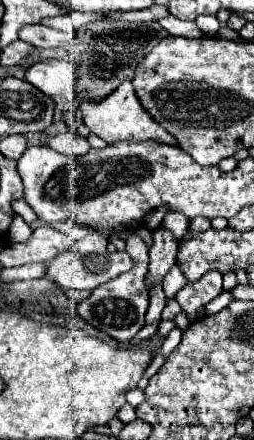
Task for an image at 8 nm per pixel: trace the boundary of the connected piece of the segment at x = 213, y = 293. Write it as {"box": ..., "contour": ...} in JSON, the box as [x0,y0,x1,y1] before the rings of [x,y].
{"box":[176,271,222,323],"contour":[[[210,271],[198,283],[188,283],[184,289],[180,289],[176,301],[180,303],[188,321],[194,323],[206,317],[204,313],[206,303],[216,299],[220,293],[222,293],[222,275],[218,271]]]}

